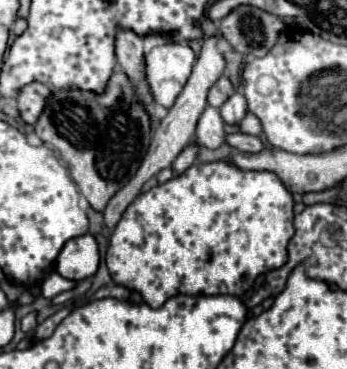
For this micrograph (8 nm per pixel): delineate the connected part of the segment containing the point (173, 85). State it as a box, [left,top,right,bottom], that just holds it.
[145,44,195,108]

